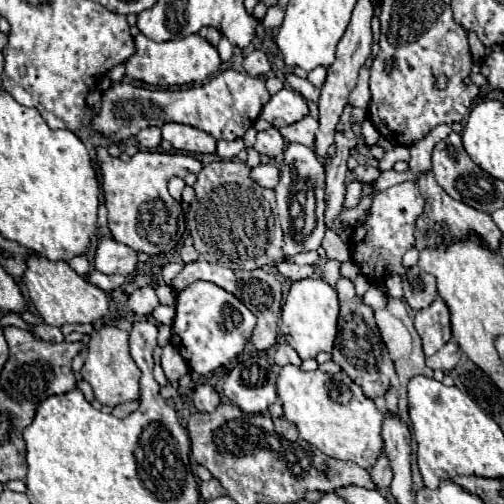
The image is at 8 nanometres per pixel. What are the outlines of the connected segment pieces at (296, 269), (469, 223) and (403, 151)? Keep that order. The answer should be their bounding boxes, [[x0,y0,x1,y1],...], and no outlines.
[[277,261,315,281],[415,171,501,249],[379,145,410,171]]

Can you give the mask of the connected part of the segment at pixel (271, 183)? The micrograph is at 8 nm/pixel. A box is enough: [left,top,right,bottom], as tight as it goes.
[251,163,279,189]

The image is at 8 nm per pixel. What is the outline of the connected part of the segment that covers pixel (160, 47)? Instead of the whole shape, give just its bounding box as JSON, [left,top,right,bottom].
[125,35,221,89]

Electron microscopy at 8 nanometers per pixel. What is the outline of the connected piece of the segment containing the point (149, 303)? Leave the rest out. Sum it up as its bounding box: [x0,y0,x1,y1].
[127,287,159,315]

